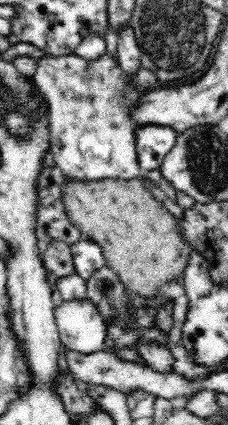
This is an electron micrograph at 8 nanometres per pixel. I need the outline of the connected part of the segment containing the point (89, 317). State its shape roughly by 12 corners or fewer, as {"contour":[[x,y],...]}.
{"contour":[[59,300],[66,349],[105,349],[105,319],[91,300]]}

